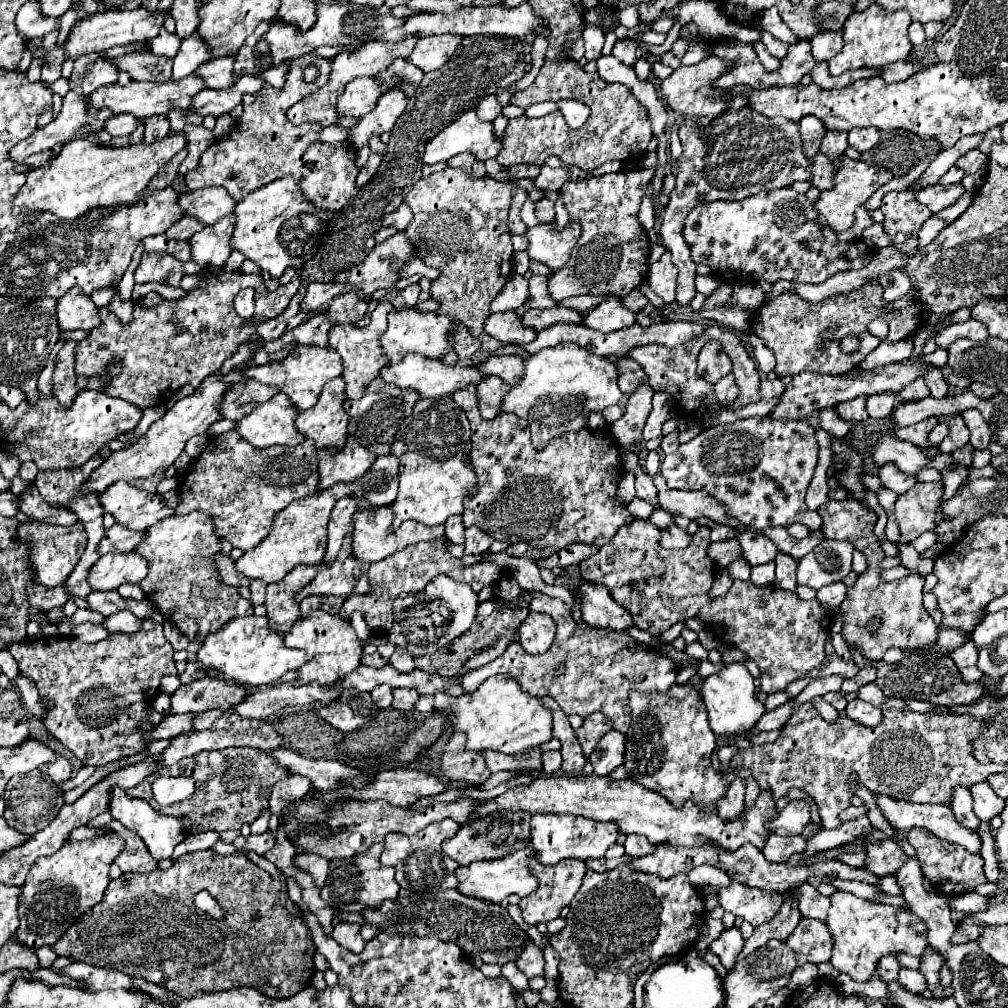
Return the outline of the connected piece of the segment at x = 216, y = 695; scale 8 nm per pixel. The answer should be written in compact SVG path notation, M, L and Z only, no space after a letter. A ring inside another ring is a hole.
M206 676L192 684L180 686L172 698L172 712L204 712L204 710L228 710L240 704L248 696L246 688L236 682L224 682L218 676Z

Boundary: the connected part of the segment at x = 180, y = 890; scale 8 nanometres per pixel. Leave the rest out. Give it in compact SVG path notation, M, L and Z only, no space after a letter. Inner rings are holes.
M212 850L180 856L168 870L154 870L148 874L130 872L110 880L102 902L80 916L52 950L76 962L102 968L110 966L128 976L154 982L166 990L180 992L184 998L188 998L188 994L220 992L238 986L256 988L270 998L290 998L310 984L314 974L312 958L316 954L304 916L288 896L288 884L274 880L266 870L240 854L220 856ZM202 888L208 888L220 906L228 908L228 926L224 920L208 918L208 914L196 910L194 896Z

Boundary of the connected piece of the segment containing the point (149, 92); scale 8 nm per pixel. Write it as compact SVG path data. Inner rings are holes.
M190 74L182 80L170 80L170 82L162 82L162 84L156 84L156 82L136 82L132 80L130 84L126 86L120 86L120 84L112 84L112 86L104 86L100 90L96 90L94 94L90 94L88 98L88 108L90 108L90 114L94 114L96 110L100 108L110 108L112 114L134 114L136 118L148 118L148 116L154 116L154 114L168 114L174 106L180 106L180 108L188 108L192 98L204 90L204 82L202 78Z

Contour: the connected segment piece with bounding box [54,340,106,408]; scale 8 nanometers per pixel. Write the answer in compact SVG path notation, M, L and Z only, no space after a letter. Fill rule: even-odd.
M68 340L56 360L54 360L54 396L58 398L58 402L68 408L72 406L76 394L80 390L98 390L104 392L106 382L100 376L80 376L74 370L74 348L76 348L76 340Z

